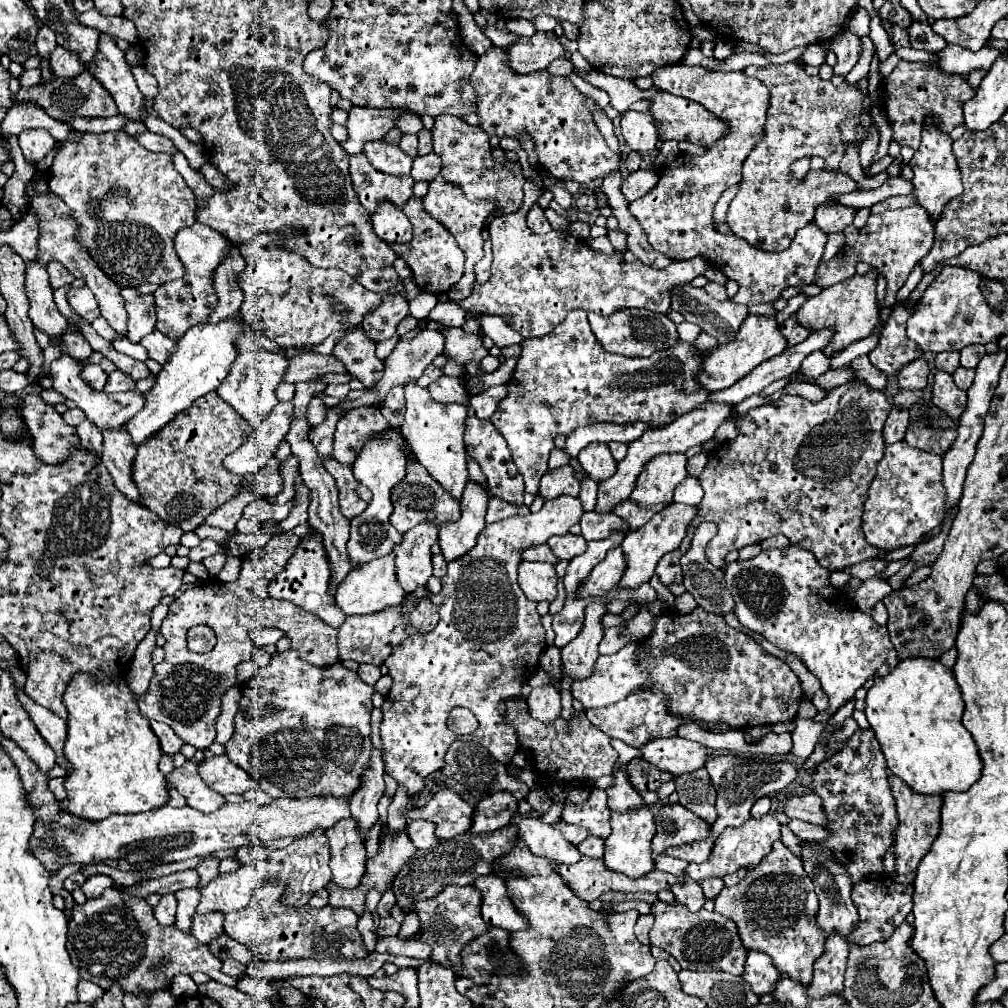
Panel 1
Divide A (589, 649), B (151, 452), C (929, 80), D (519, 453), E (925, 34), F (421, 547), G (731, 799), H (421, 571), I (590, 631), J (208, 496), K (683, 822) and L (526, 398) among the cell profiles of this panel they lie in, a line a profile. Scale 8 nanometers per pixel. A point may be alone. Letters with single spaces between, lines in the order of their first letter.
A I
B J
C
D L
E
F H
G
K

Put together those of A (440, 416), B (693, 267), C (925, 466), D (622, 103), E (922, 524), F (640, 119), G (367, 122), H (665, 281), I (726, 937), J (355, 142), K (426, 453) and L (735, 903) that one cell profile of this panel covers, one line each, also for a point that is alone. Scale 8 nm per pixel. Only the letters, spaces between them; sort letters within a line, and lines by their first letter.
A K
B H
C E
D
F
G J
I
L

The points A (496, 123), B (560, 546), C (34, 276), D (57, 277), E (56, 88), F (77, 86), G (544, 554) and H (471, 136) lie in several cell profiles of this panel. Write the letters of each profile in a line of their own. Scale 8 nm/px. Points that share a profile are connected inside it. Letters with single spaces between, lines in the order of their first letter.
A
B
C
D
E F
G
H

